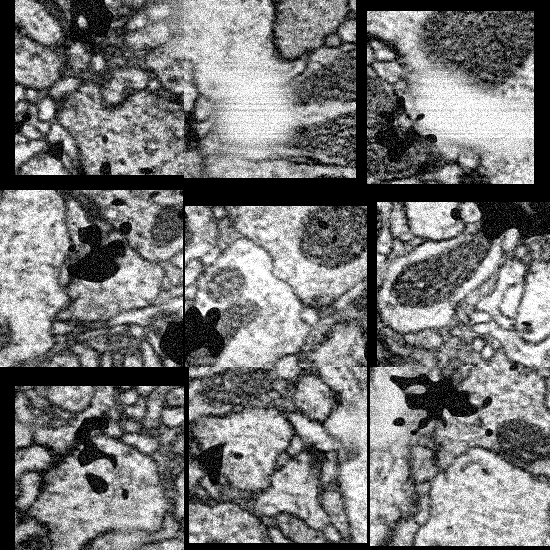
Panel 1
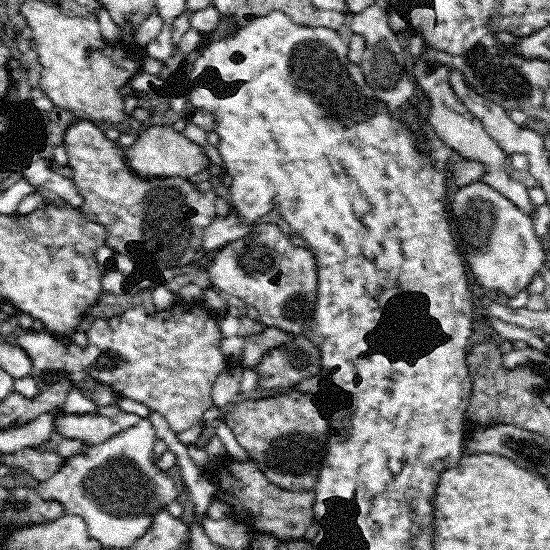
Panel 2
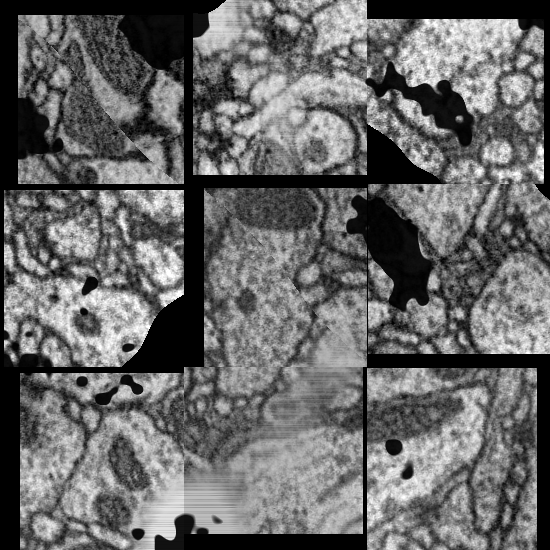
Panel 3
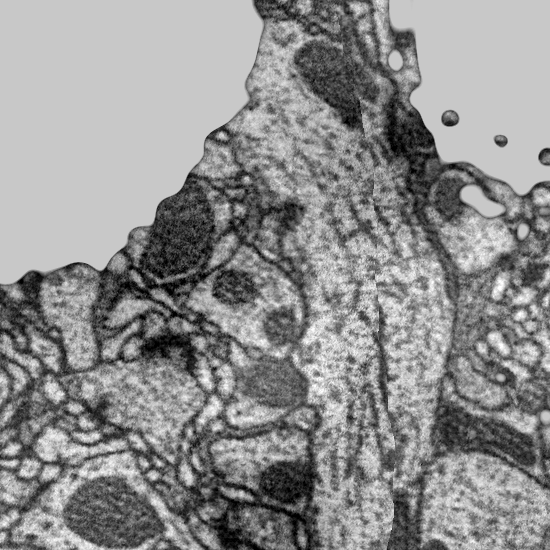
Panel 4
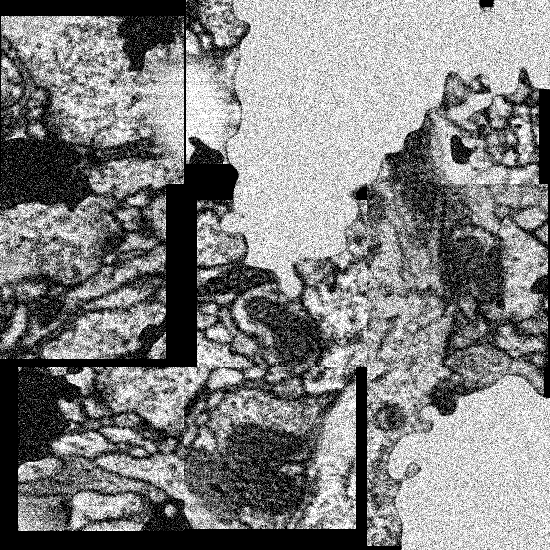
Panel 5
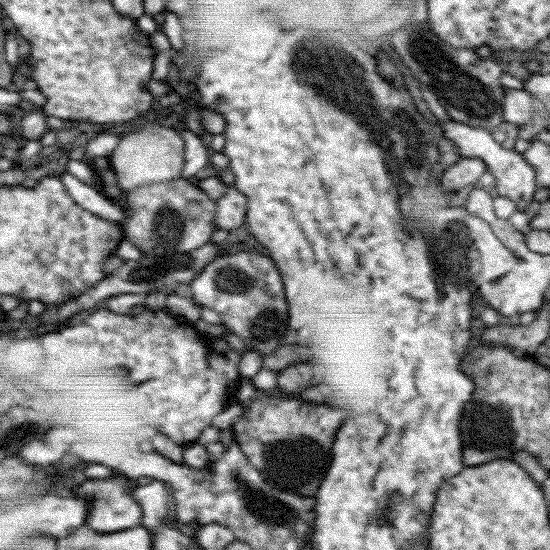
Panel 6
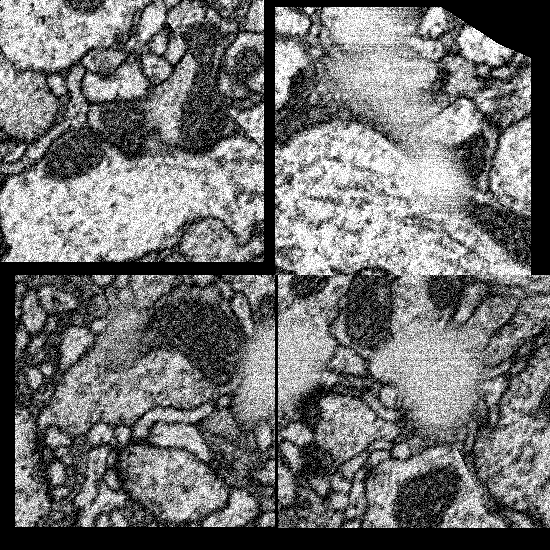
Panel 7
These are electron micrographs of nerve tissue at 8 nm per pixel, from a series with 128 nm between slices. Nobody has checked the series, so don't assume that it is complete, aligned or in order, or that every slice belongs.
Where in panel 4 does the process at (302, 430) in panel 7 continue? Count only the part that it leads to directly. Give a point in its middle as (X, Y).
(134, 348)

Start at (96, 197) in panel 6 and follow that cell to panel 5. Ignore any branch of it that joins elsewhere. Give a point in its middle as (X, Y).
(131, 218)

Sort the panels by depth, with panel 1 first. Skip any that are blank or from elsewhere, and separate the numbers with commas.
1, 3, 7, 4, 2, 6, 5

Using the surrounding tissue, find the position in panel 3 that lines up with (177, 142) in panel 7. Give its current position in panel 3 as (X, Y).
(117, 75)

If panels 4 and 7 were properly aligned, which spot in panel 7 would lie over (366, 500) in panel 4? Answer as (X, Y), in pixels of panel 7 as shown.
(470, 257)

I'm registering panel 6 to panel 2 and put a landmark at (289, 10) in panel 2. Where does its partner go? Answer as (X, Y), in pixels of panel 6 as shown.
(289, 2)

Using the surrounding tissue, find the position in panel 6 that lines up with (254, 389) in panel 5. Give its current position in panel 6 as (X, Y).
(288, 396)

